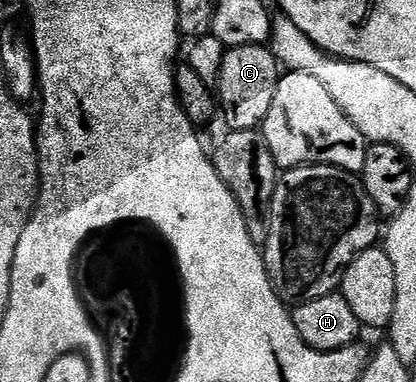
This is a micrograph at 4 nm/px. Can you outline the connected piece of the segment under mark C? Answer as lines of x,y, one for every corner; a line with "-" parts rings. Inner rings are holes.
245,45
227,49
220,66
216,100
221,116
226,116
231,130
257,130
264,123
272,99
276,99
276,87
280,76
280,66
273,52
266,45

